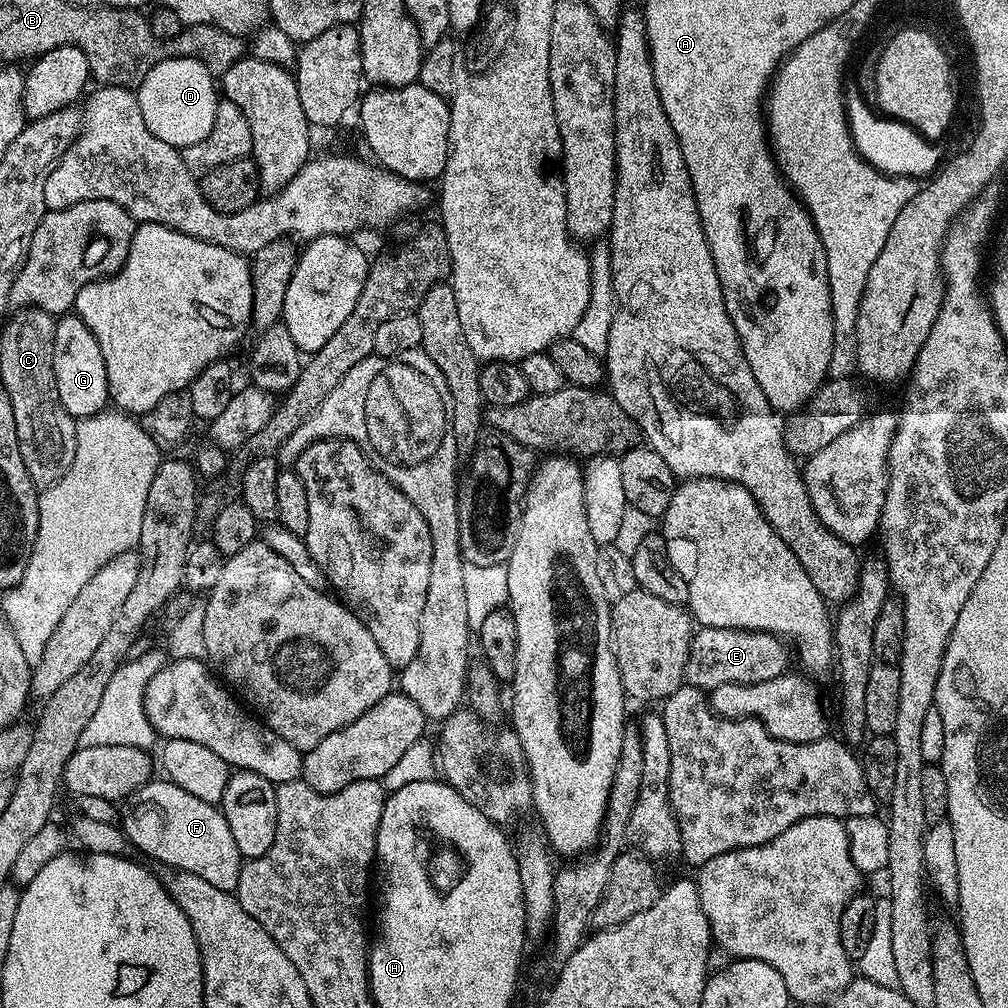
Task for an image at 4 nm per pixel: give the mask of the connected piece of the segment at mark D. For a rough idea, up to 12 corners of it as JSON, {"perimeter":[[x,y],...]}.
{"perimeter":[[189,56],[164,59],[136,89],[142,120],[178,149],[202,142],[220,101]]}

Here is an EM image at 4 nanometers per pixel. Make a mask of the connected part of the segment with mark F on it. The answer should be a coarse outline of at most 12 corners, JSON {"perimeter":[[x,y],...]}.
{"perimeter":[[169,780],[122,827],[163,867],[233,893],[243,856],[223,811]]}

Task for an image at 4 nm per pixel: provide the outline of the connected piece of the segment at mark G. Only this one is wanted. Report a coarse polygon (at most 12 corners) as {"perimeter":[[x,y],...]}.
{"perimeter":[[75,314],[54,330],[58,398],[74,418],[109,407],[98,338]]}

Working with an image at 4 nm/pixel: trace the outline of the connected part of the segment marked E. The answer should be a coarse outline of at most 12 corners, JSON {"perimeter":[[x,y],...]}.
{"perimeter":[[741,628],[692,634],[687,683],[770,682],[789,671],[779,636]]}

